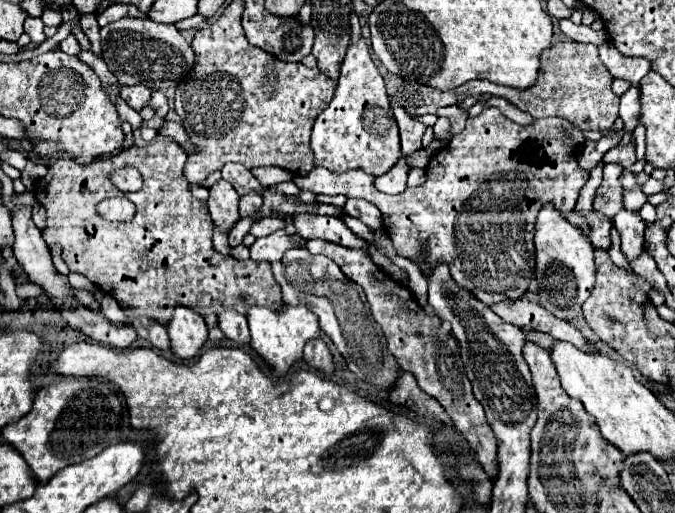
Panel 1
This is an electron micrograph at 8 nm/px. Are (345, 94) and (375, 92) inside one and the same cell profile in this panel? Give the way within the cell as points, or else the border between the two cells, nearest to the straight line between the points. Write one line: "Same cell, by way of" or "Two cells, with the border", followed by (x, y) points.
Same cell, by way of (350, 83)

